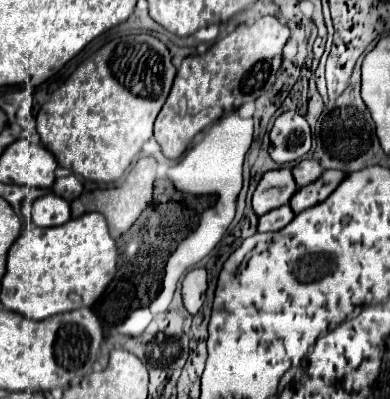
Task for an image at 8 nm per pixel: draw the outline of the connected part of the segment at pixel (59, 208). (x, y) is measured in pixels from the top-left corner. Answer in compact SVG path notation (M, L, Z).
M50 192L50 194L34 200L32 220L40 228L62 226L64 222L70 220L70 204L64 198L60 198L54 192Z

